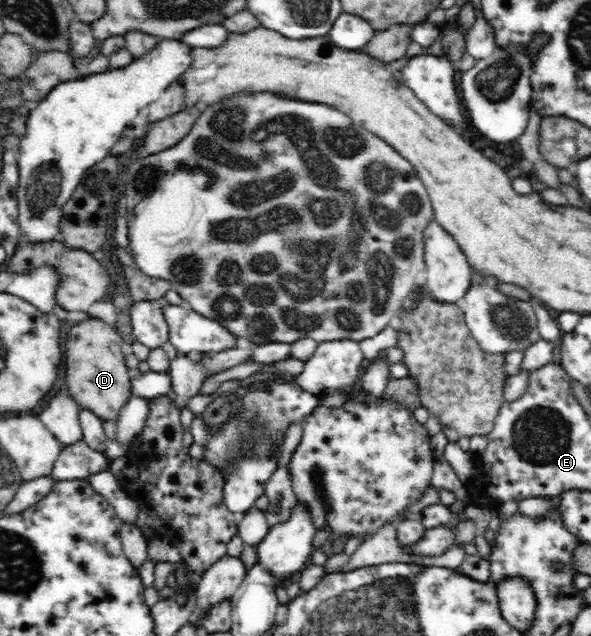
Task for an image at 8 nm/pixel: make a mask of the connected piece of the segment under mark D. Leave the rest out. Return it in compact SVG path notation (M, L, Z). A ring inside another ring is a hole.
M88 319L70 329L70 337L64 345L69 395L81 408L98 416L102 423L117 425L120 410L133 396L131 379L134 373L126 366L122 343L122 337L108 323L100 319Z

